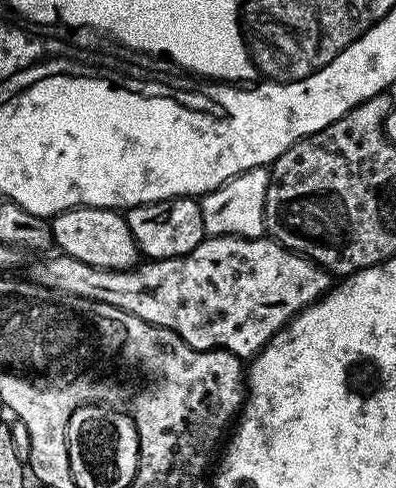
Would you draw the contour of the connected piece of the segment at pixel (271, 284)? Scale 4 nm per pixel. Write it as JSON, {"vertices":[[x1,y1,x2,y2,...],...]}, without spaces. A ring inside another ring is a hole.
{"vertices":[[270,236,262,238,204,237,193,252,180,258,156,258,143,260,130,270,110,270,85,264,73,256,59,252,56,258,43,256,40,262,26,267,26,281,56,290,69,296,81,296,97,300,101,304,113,304,141,320,166,330,172,330,185,344,195,350,227,350,241,360,250,360,263,349,264,344,306,306,312,306,333,285,333,278,321,266,316,266,302,254,294,254]]}

